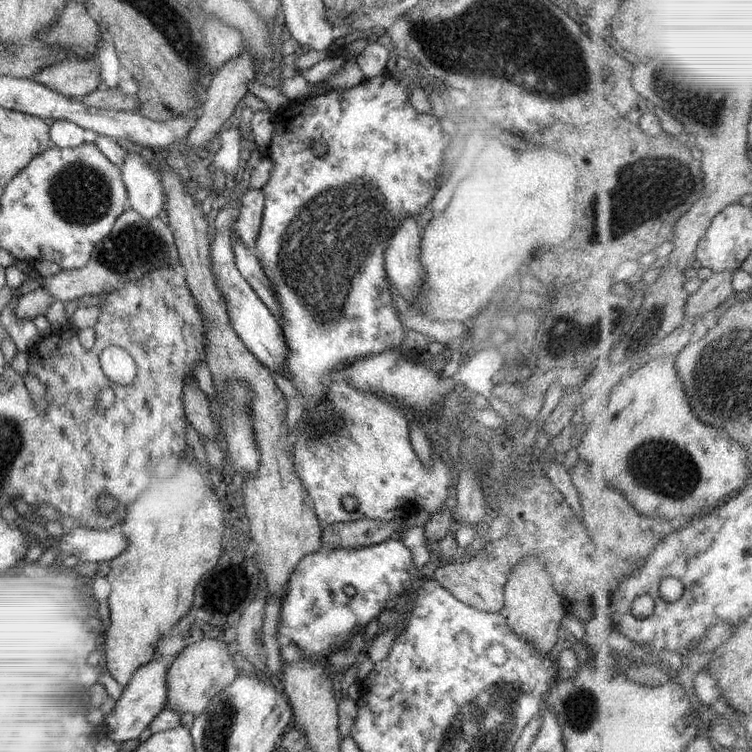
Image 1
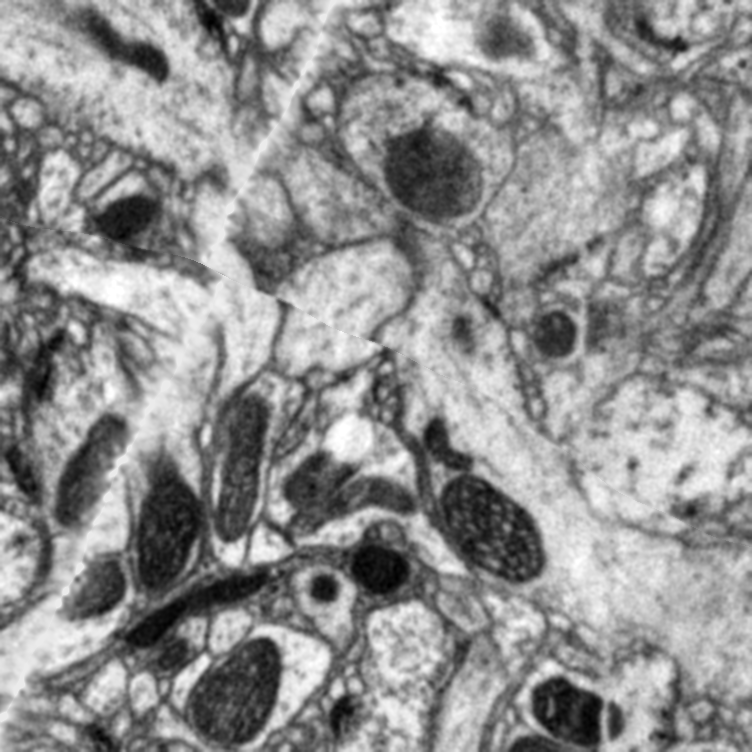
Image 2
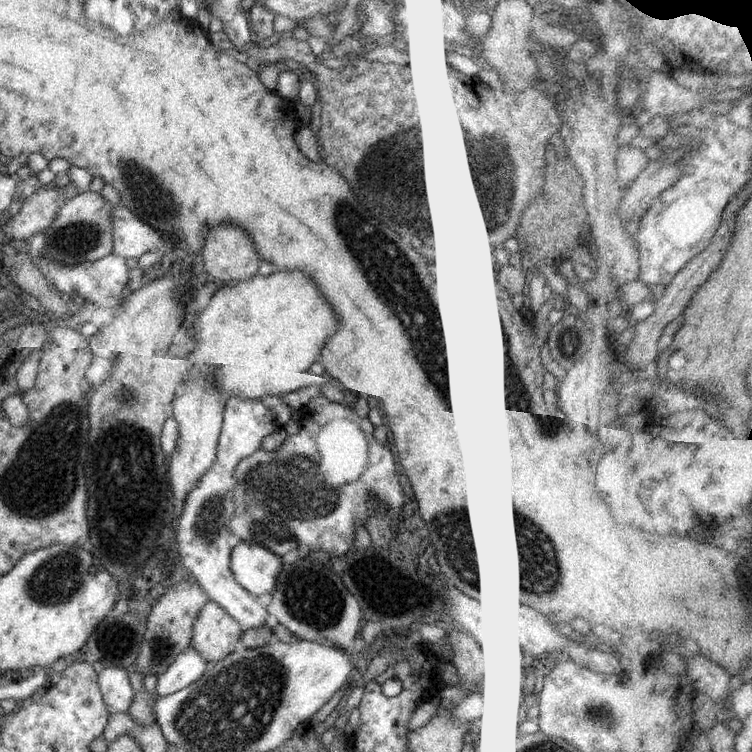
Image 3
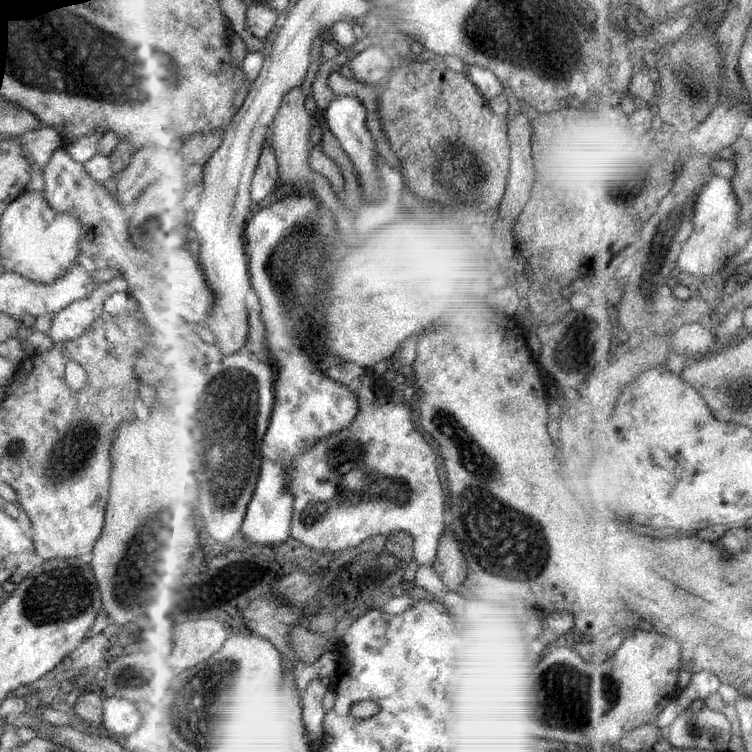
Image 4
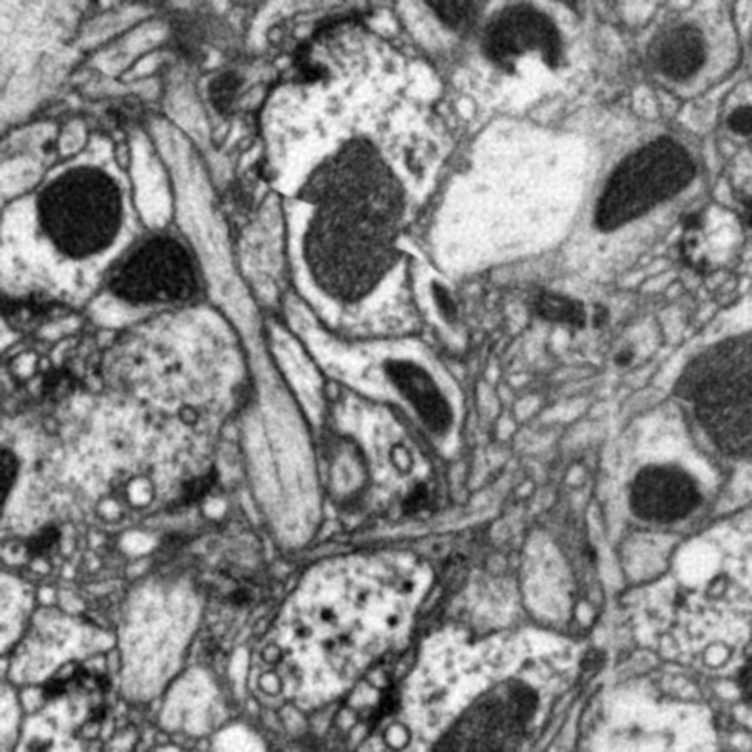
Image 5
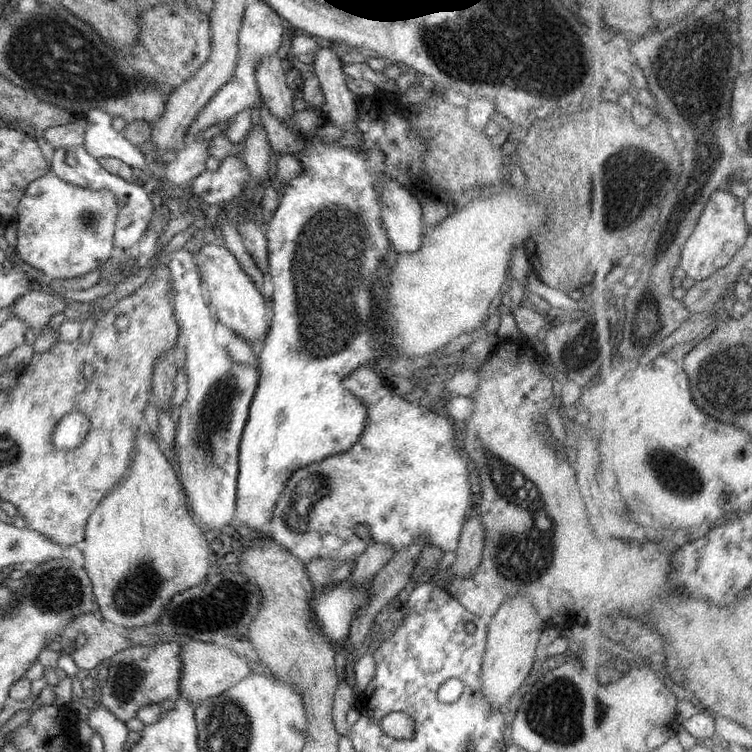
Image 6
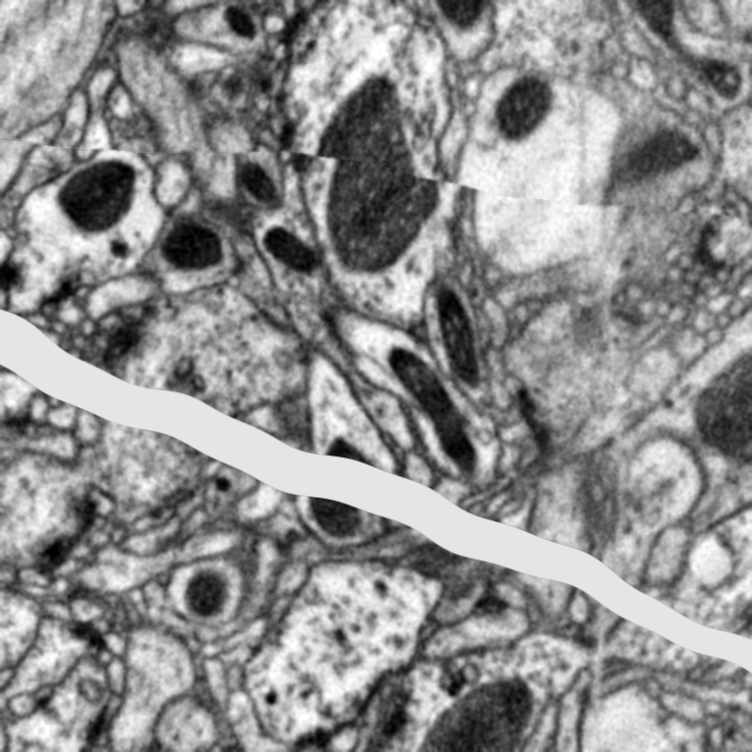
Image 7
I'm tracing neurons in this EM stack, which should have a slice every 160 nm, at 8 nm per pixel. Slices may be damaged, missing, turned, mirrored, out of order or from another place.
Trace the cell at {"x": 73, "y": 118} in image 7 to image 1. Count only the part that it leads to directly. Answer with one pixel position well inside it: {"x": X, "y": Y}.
{"x": 64, "y": 134}

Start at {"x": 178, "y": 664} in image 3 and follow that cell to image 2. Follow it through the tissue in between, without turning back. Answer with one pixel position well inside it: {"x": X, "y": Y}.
{"x": 190, "y": 674}

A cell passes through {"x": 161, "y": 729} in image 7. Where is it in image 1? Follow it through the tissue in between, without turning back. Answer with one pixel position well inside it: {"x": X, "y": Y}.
{"x": 201, "y": 670}

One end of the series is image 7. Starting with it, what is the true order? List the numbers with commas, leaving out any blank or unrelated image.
7, 5, 1, 6, 4, 2, 3

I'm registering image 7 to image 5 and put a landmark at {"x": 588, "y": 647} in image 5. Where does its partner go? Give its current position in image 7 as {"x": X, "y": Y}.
{"x": 576, "y": 658}

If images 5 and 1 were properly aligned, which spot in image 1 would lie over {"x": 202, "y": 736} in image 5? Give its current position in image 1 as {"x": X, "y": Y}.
{"x": 199, "y": 724}

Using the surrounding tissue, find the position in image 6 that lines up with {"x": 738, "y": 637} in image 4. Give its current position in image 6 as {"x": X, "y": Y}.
{"x": 730, "y": 662}

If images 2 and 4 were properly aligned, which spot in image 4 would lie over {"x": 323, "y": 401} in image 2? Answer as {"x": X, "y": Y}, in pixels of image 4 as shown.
{"x": 314, "y": 395}

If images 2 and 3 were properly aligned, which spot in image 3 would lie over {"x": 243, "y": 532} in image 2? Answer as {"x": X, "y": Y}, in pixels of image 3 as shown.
{"x": 229, "y": 533}

